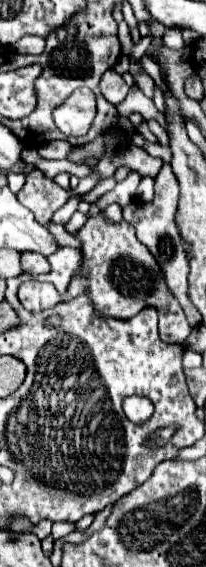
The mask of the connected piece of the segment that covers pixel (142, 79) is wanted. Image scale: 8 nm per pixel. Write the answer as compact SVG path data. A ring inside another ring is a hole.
M142 70L140 74L134 76L134 82L136 82L138 86L140 86L140 89L145 96L148 96L150 99L153 99L154 81L144 70Z

